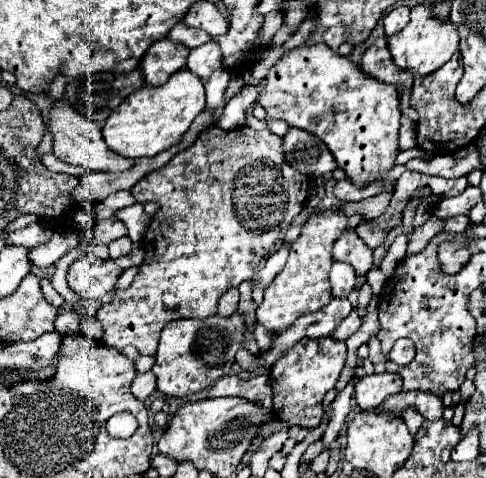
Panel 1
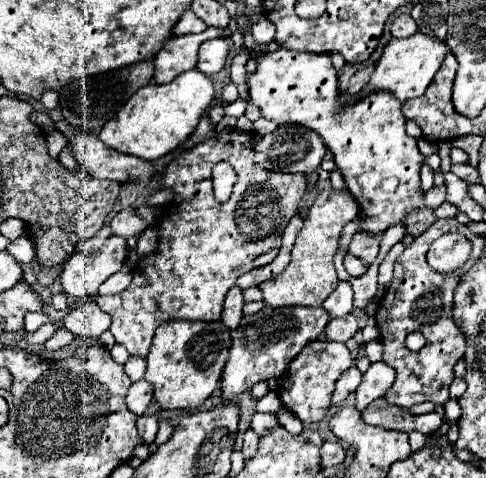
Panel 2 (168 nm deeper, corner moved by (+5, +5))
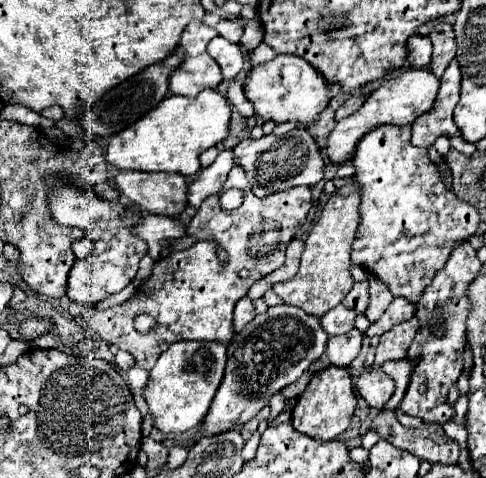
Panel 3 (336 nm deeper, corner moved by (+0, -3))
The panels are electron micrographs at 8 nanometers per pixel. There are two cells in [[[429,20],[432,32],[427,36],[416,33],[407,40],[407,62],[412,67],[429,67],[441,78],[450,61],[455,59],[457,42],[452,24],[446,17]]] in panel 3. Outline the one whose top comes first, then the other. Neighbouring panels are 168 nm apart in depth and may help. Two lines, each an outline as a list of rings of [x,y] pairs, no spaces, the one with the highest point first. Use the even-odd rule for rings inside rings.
[[[439,17],[439,19],[429,20],[432,24],[432,32],[428,34],[428,38],[433,45],[429,68],[432,69],[433,74],[441,78],[450,61],[455,59],[457,42],[452,24],[446,20],[446,17]]]
[[[416,33],[407,40],[407,62],[412,67],[429,67],[433,45],[427,36]]]

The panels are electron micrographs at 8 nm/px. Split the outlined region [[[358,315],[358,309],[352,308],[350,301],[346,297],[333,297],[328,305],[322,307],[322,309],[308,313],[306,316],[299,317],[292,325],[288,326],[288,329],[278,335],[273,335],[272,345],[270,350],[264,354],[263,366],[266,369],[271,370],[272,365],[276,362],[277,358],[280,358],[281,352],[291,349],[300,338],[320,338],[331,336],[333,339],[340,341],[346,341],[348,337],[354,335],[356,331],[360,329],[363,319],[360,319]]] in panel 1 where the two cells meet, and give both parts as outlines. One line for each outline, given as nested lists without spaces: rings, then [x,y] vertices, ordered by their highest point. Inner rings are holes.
[[[333,297],[322,309],[299,317],[288,329],[273,335],[270,350],[264,354],[263,366],[271,370],[280,358],[281,352],[291,349],[300,338],[320,338],[331,336],[332,331],[352,312],[352,305],[346,297]]]
[[[353,308],[352,312],[348,314],[348,317],[345,317],[345,319],[340,322],[340,325],[332,331],[331,337],[340,341],[346,341],[348,337],[354,335],[354,333],[360,329],[360,325],[363,321],[363,319],[360,318],[358,309]]]

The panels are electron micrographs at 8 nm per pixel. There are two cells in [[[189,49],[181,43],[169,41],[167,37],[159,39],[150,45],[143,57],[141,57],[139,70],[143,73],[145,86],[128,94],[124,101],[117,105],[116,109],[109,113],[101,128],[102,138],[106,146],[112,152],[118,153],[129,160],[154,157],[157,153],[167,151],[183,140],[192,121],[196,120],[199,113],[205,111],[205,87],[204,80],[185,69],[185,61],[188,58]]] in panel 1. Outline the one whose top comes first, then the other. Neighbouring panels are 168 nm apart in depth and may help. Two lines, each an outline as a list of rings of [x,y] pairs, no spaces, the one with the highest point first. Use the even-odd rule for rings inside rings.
[[[167,37],[154,42],[141,57],[139,64],[145,84],[163,85],[172,73],[185,68],[188,52],[189,49],[184,45],[169,41]]]
[[[182,68],[170,75],[163,85],[145,84],[141,89],[128,94],[116,109],[109,113],[101,128],[102,138],[112,152],[129,160],[154,157],[167,151],[183,140],[192,121],[205,111],[204,80],[188,69]]]

